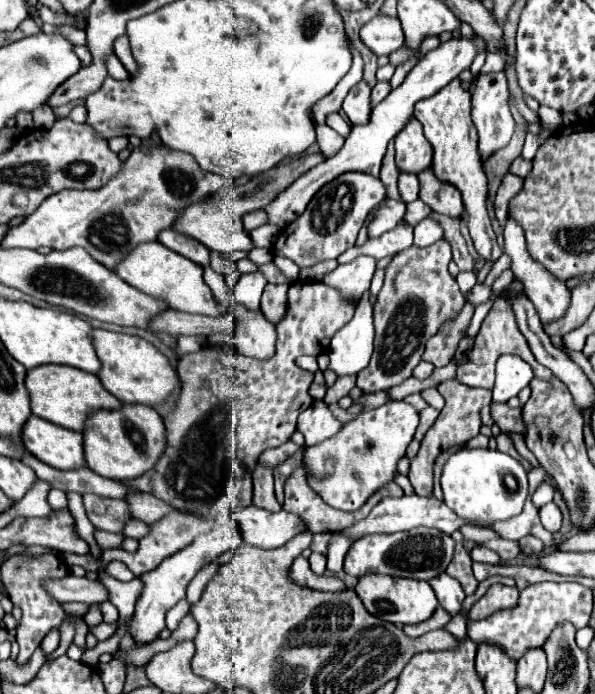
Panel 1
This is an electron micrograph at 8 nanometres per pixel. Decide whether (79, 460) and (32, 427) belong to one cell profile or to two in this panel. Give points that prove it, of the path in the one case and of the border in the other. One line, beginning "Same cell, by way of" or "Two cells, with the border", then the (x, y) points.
Same cell, by way of (73, 456), (42, 430)

